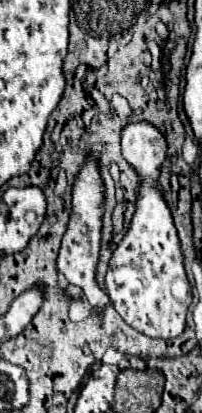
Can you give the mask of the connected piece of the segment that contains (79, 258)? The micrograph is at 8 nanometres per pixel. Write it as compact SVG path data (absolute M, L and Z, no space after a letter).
M90 155L84 163L84 167L80 169L76 183L74 183L74 191L72 191L72 215L70 215L70 223L68 223L68 231L62 239L62 247L56 259L56 267L58 273L62 273L66 277L68 283L80 285L86 301L92 307L92 313L100 315L104 311L104 307L110 305L110 299L106 295L106 291L102 291L96 285L94 273L96 273L96 263L98 263L98 253L100 253L100 229L102 229L102 179L100 179L100 171L98 171L98 163L94 159L94 155Z

